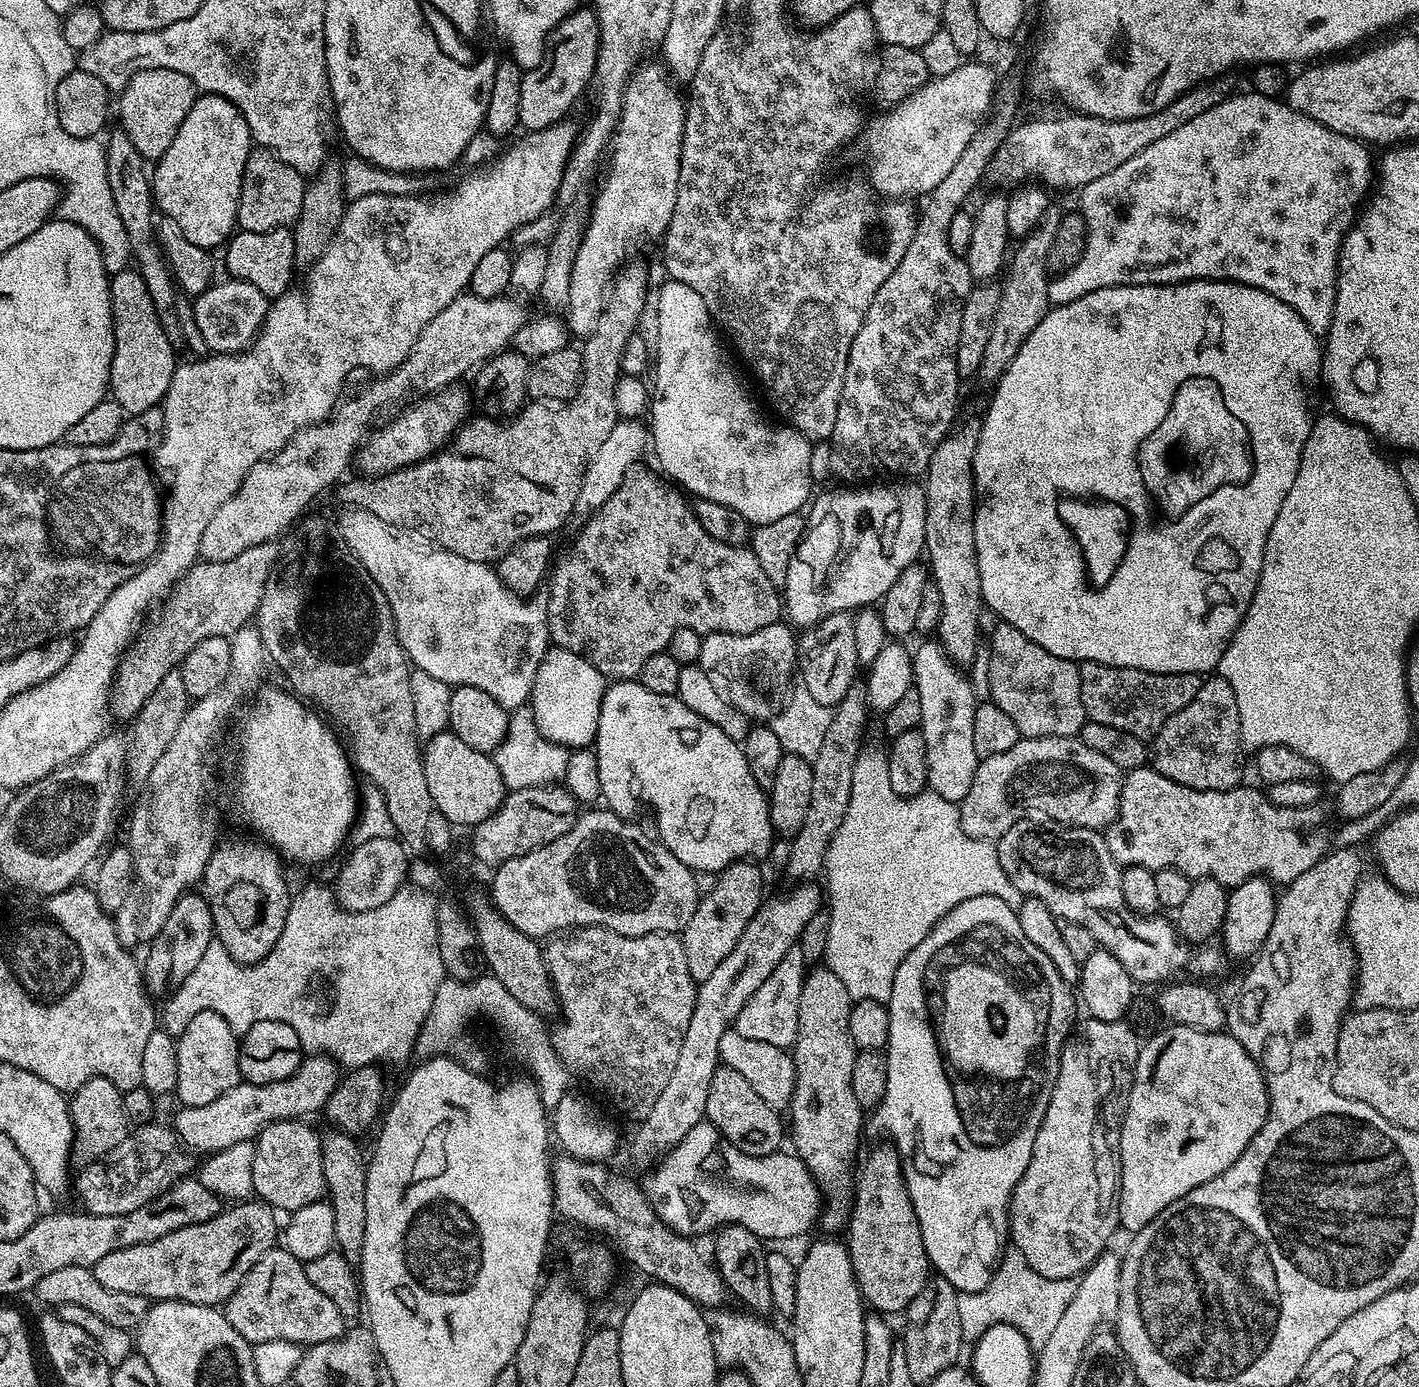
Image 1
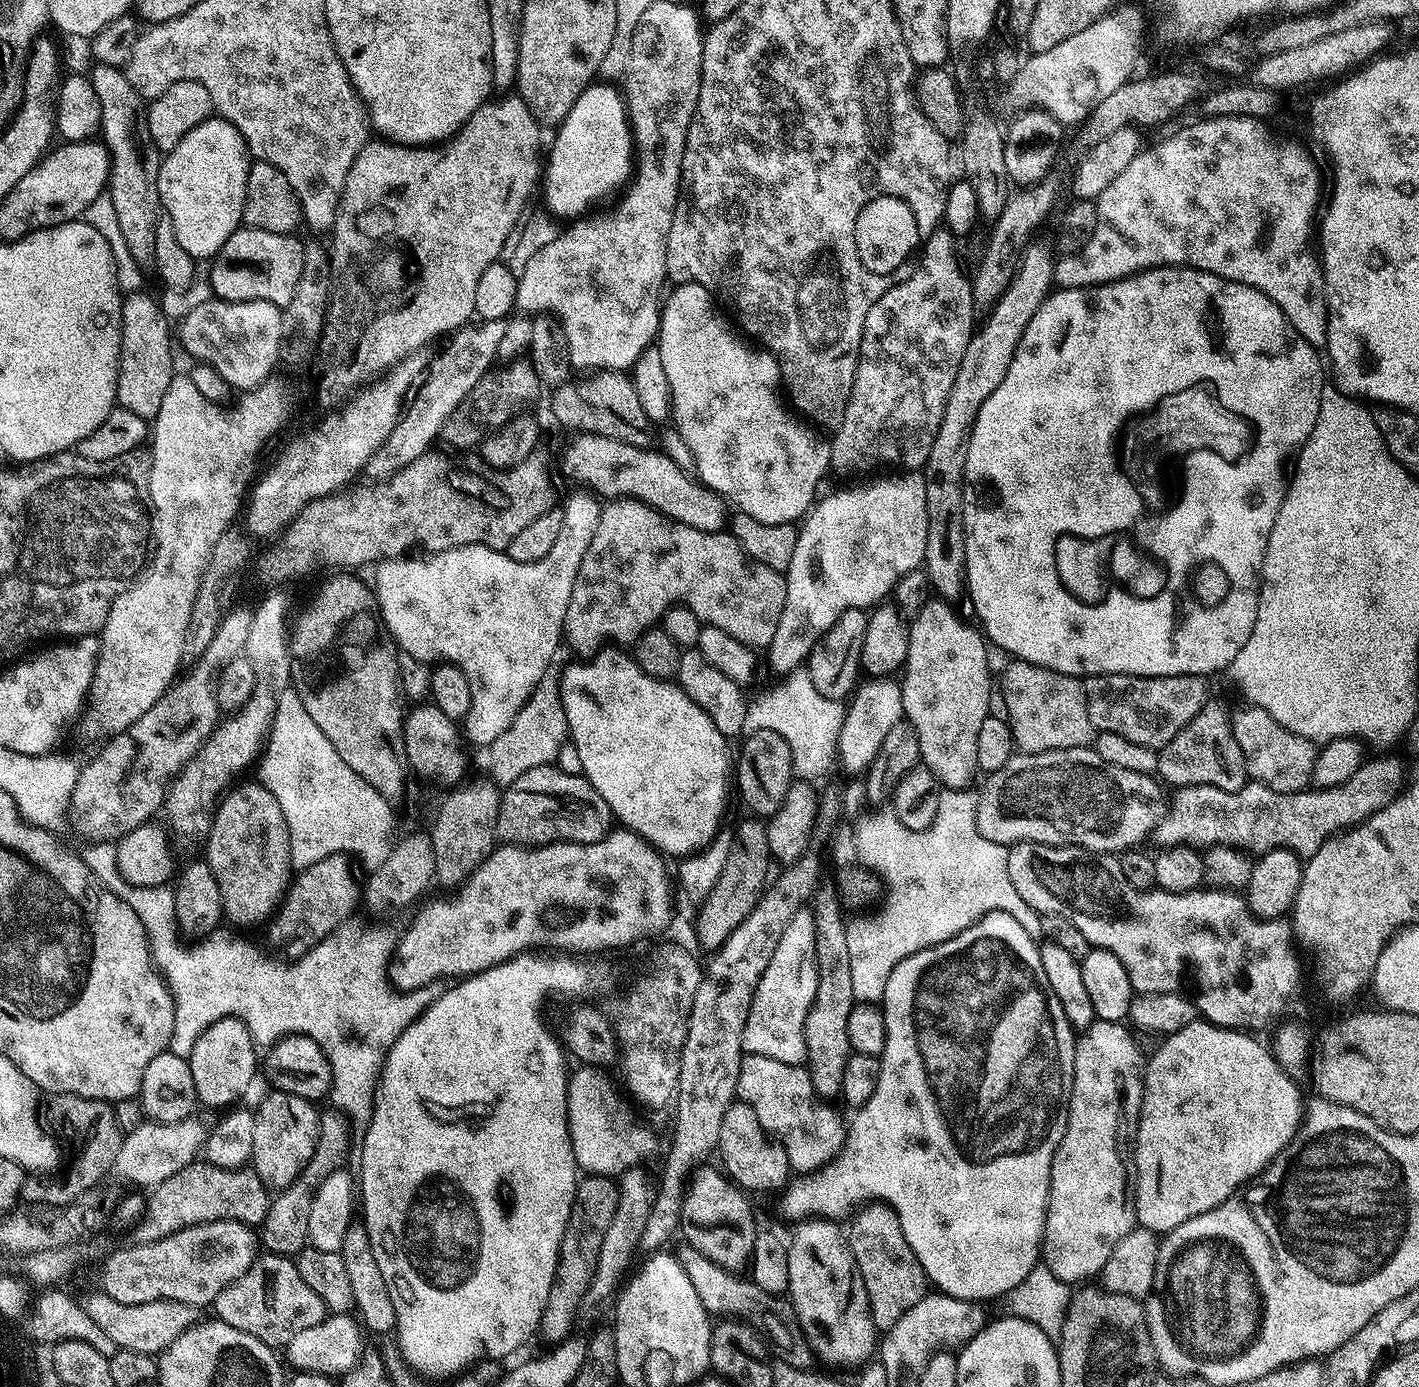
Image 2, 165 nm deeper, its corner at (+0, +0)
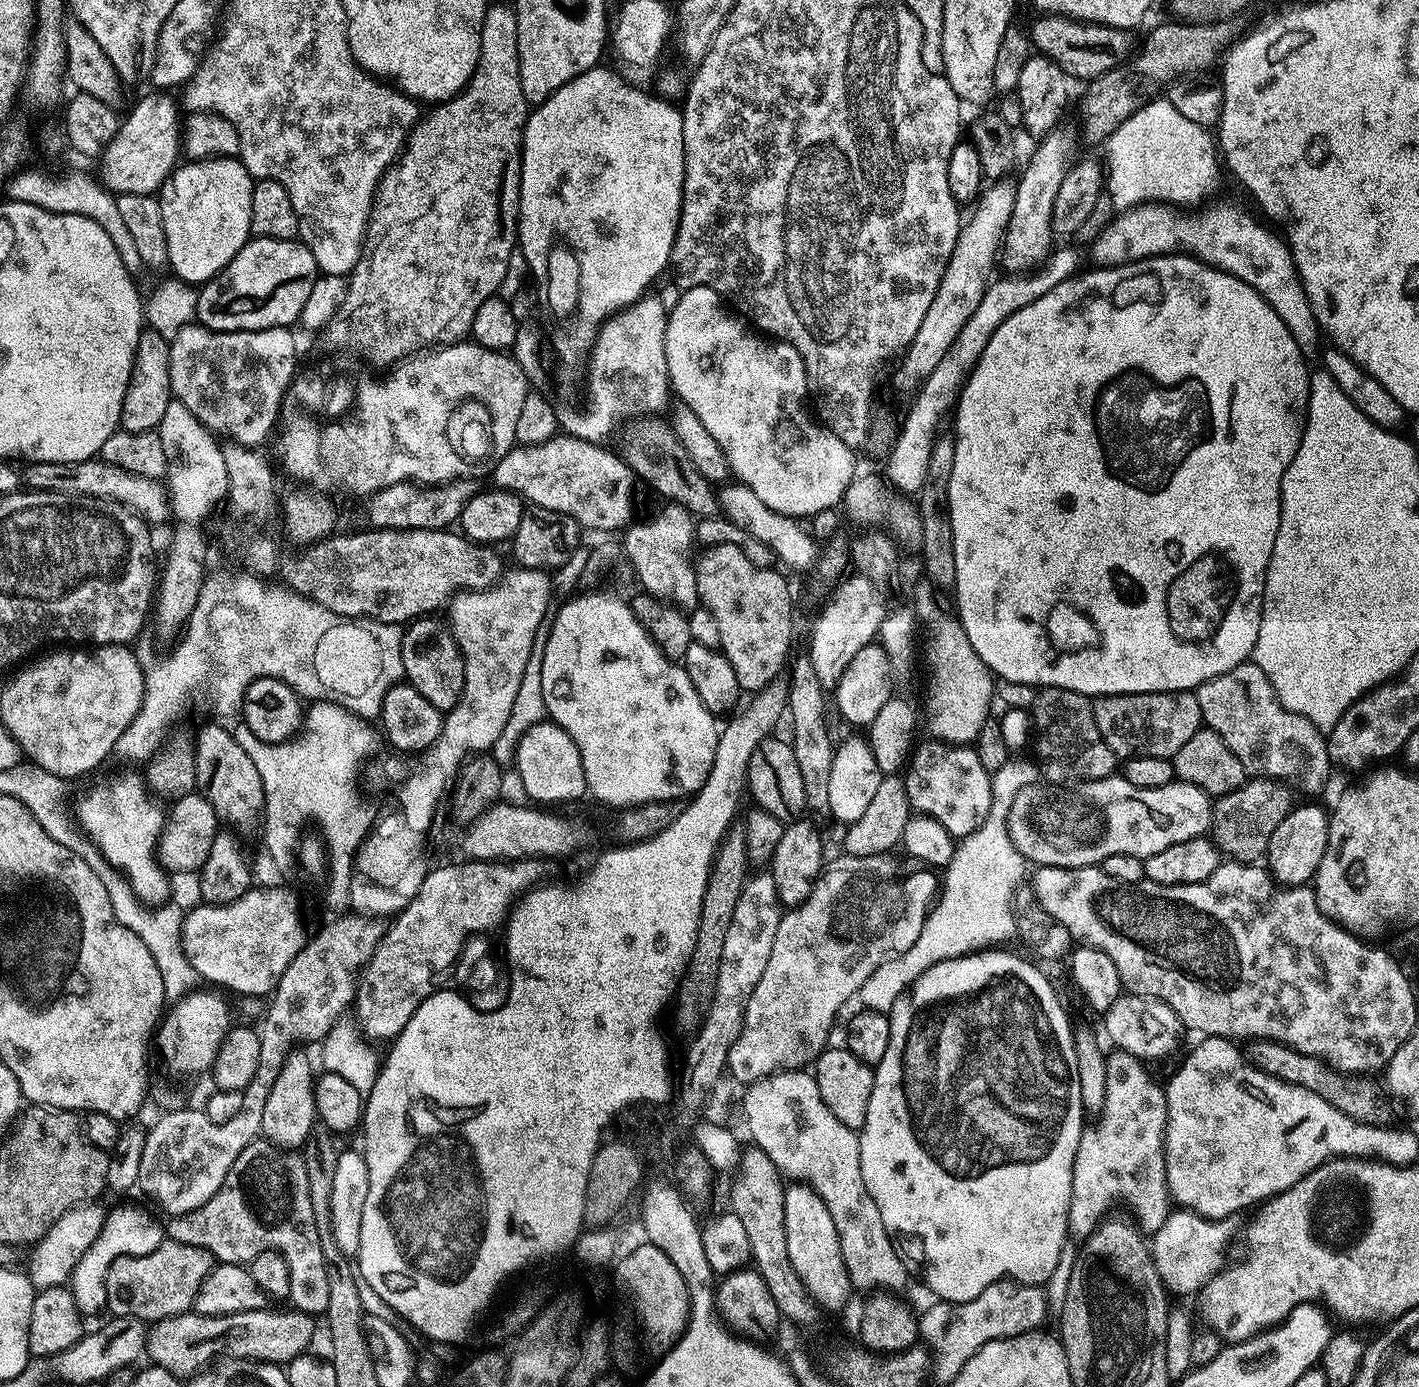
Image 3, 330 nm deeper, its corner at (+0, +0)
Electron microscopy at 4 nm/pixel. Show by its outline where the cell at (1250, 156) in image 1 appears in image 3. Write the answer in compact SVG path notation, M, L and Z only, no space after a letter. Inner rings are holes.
M1147 202L1138 204L1135 208L1121 211L1102 230L1102 234L1090 245L1092 256L1101 268L1117 268L1123 264L1129 264L1135 260L1145 260L1151 256L1171 256L1180 253L1192 256L1195 260L1201 260L1212 268L1221 268L1226 274L1237 276L1242 282L1246 282L1272 307L1274 314L1286 322L1290 334L1298 342L1298 350L1306 358L1319 357L1322 352L1320 340L1322 333L1320 323L1314 318L1314 310L1310 306L1310 298L1306 298L1306 290L1300 281L1298 270L1294 266L1292 251L1288 249L1287 243L1279 235L1271 232L1271 227L1263 228L1248 212L1243 212L1236 204L1212 204L1193 216L1183 216L1179 207L1167 202Z

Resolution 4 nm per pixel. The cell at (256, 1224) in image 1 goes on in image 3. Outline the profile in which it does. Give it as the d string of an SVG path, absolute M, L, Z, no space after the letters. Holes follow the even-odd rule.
M165 1239L156 1250L142 1257L115 1258L106 1274L107 1311L112 1316L133 1316L145 1322L193 1311L192 1303L198 1294L198 1286L202 1286L213 1267L214 1257L208 1250L170 1239Z

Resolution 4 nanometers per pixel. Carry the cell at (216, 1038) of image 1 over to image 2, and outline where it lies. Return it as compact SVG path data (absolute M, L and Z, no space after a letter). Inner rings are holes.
M227 1016L214 1022L194 1042L194 1050L186 1058L190 1074L194 1074L194 1090L197 1101L208 1108L227 1109L235 1105L236 1100L252 1084L256 1072L258 1076L257 1045L252 1042L252 1035L244 1021L236 1016Z

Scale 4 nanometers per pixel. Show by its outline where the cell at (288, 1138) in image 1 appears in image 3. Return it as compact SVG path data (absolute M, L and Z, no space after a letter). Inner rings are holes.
M297 1050L291 1052L286 1058L286 1062L282 1066L282 1074L278 1074L278 1078L274 1078L274 1086L270 1086L270 1095L262 1113L260 1131L263 1139L285 1150L299 1149L304 1141L312 1135L318 1124L316 1103L314 1102L314 1090L316 1089L314 1071L312 1072L312 1064L308 1061L308 1056L304 1052L307 1051Z

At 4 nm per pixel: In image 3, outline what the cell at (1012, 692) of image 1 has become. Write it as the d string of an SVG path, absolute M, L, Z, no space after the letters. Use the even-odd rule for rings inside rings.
M1040 688L1037 693L1037 696L1032 700L1032 708L1030 707L1030 728L1034 733L1034 744L1036 740L1036 756L1040 759L1040 772L1044 775L1041 777L1048 782L1079 782L1082 780L1101 780L1113 775L1118 768L1118 757L1114 754L1114 750L1110 750L1110 746L1106 746L1102 734L1098 734L1098 722L1094 722L1092 700L1074 690L1062 690L1061 688Z

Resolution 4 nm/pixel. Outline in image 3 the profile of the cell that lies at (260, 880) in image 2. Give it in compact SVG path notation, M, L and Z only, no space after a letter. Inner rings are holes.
M208 724L200 733L195 733L194 743L196 746L196 782L200 795L206 797L210 806L214 806L217 817L224 820L233 829L248 828L251 824L259 825L264 815L264 792L262 779L258 776L258 769L251 762L246 751L238 746L231 731L227 732L220 724Z

